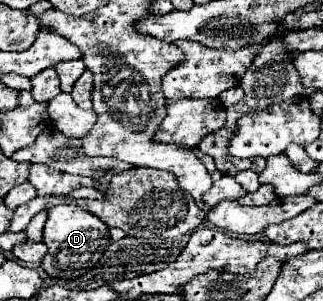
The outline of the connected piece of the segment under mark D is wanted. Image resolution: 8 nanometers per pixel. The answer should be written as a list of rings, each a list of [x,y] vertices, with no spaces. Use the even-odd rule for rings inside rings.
[[[58,204],[48,210],[44,244],[48,246],[48,254],[42,260],[42,268],[56,278],[78,278],[100,260],[104,250],[110,246],[110,234],[108,226],[84,208],[74,204]]]

